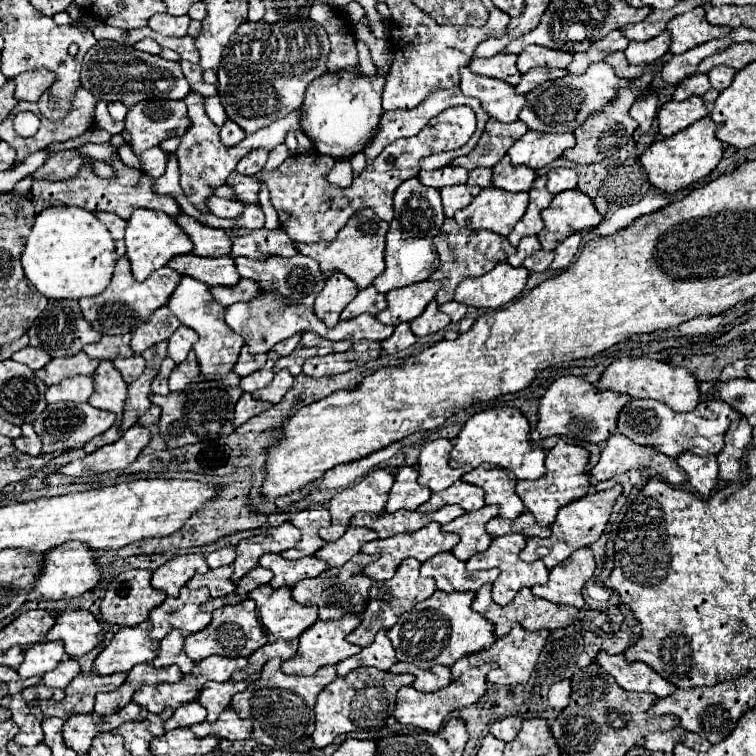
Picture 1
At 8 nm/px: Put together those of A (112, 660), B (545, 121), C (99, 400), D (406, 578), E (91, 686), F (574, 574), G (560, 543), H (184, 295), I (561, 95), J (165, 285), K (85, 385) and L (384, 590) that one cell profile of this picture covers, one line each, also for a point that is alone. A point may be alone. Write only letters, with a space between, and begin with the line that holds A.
A
B I
C
D L
E
F
G
H
J
K

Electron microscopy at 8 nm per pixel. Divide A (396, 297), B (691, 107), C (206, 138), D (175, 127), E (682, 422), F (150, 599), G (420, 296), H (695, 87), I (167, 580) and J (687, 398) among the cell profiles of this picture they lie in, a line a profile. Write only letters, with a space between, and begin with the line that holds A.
A G
B
C
D
E
F
H
I
J

